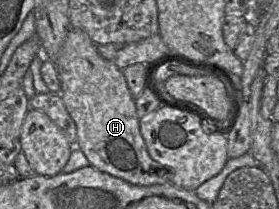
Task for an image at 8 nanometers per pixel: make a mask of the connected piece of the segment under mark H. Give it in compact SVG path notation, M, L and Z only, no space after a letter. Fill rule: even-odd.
M71 27L54 65L61 83L60 96L76 125L77 144L75 148L79 148L85 154L90 166L134 185L151 186L172 183L172 172L153 160L148 153L140 132L136 99L128 88L122 70L99 54L96 44L88 34Z

